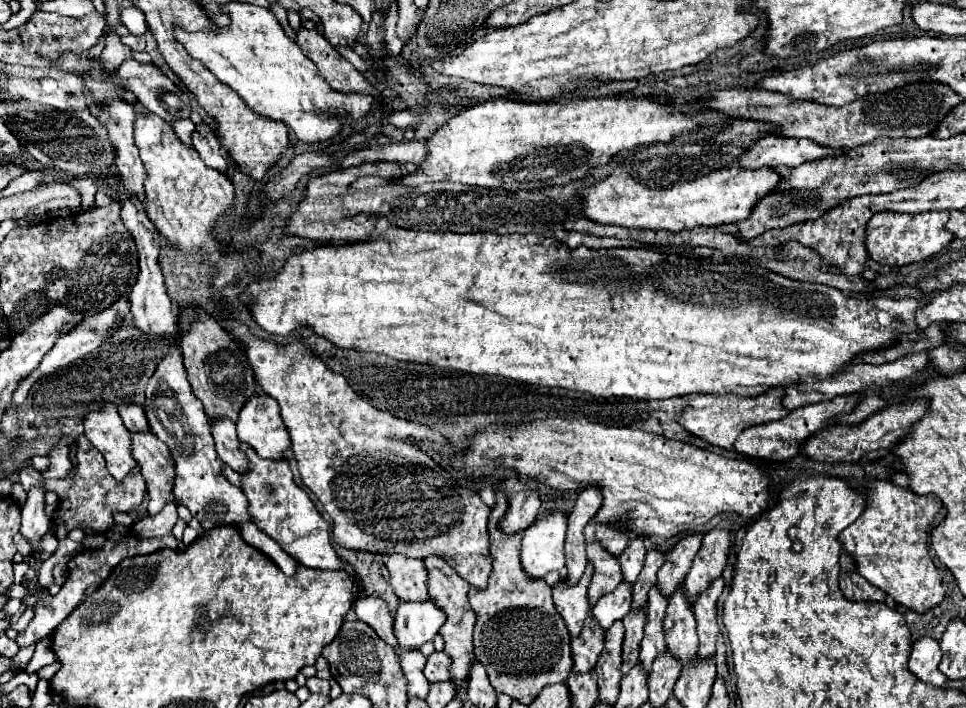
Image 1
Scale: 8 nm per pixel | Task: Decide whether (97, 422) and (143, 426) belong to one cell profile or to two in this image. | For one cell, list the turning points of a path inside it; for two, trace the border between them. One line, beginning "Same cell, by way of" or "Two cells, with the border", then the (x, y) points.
Two cells, with the border (118, 407), (119, 414), (121, 415), (121, 418), (123, 419), (125, 426), (132, 433)

